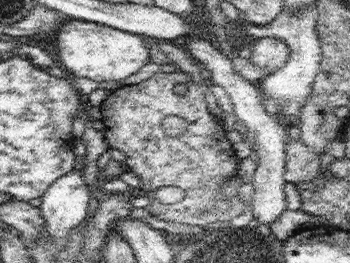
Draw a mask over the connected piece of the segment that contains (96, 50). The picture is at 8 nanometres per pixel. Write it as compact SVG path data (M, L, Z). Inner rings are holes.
M71 18L63 21L58 29L56 59L64 70L73 72L77 77L86 76L99 83L120 82L150 62L148 43L137 34L104 24Z

